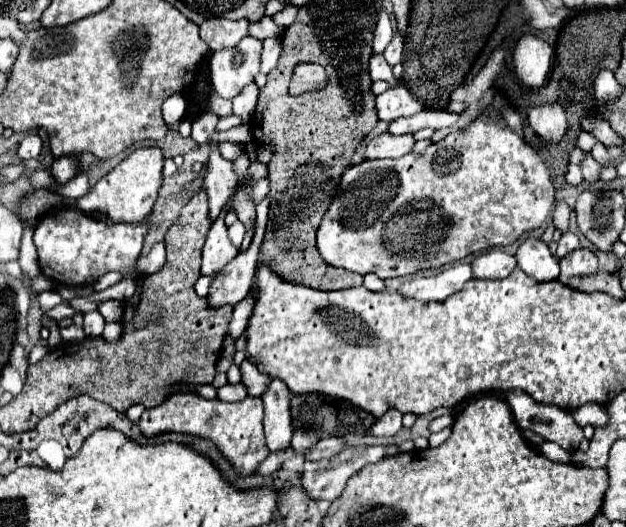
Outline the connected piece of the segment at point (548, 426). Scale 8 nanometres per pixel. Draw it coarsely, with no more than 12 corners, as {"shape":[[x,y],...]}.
{"shape":[[524,390],[506,400],[520,428],[568,452],[584,434],[570,412],[534,402]]}

